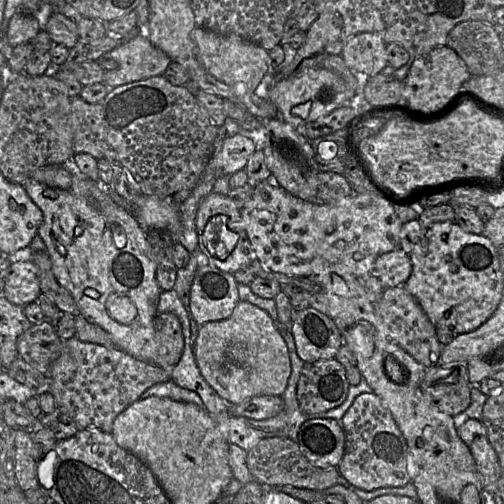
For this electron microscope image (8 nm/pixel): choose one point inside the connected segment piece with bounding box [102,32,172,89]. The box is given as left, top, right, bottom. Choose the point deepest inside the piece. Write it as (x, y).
(139, 59)

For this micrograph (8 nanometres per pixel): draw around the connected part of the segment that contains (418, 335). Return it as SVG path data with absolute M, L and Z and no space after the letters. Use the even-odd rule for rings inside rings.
M405 286L385 289L381 298L376 302L375 309L385 325L386 335L390 340L425 367L437 366L443 346L437 339L436 327Z

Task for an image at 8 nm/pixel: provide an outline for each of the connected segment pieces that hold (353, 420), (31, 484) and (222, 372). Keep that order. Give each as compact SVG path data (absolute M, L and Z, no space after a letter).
M362 393L340 420L345 432L344 455L338 471L351 485L365 491L404 486L411 481L407 471L407 444L391 412L374 393Z
M14 430L15 465L17 485L22 491L39 488L38 464L42 448L35 444L27 431Z
M239 301L227 319L202 325L193 351L203 379L229 404L255 396L282 396L286 389L291 373L286 343L269 314L249 302Z

